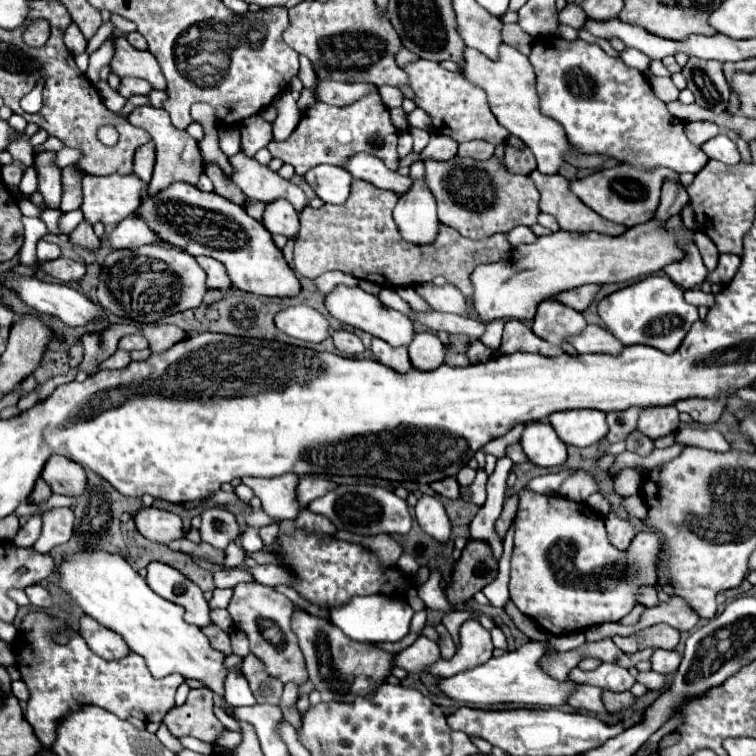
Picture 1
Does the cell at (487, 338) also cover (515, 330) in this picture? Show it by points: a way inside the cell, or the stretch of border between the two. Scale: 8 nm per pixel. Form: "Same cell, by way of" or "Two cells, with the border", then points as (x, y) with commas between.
Two cells, with the border (499, 350), (502, 344), (503, 330), (505, 324), (507, 323), (507, 319)

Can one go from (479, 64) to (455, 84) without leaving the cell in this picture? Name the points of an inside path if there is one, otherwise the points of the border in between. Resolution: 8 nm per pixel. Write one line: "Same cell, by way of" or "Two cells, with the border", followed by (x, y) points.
Two cells, with the border (459, 70), (472, 85), (476, 85), (476, 87), (479, 87), (479, 90), (486, 92), (488, 107), (490, 107), (493, 116), (498, 120)

